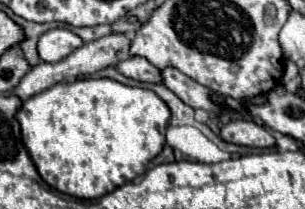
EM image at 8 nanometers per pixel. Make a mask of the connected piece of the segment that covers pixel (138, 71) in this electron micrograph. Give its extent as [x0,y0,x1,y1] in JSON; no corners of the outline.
[118,57,162,83]

